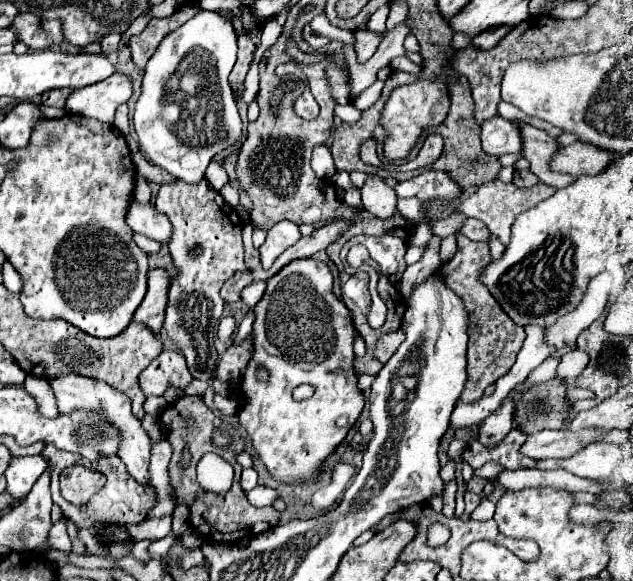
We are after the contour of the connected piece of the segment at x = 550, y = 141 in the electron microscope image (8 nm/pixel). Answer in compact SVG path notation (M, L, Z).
M512 120L514 126L518 126L522 134L522 154L530 162L530 170L548 186L560 190L574 182L574 176L568 174L554 174L548 168L548 162L552 154L558 150L558 144L552 136L548 136L544 130L524 122L524 120Z

